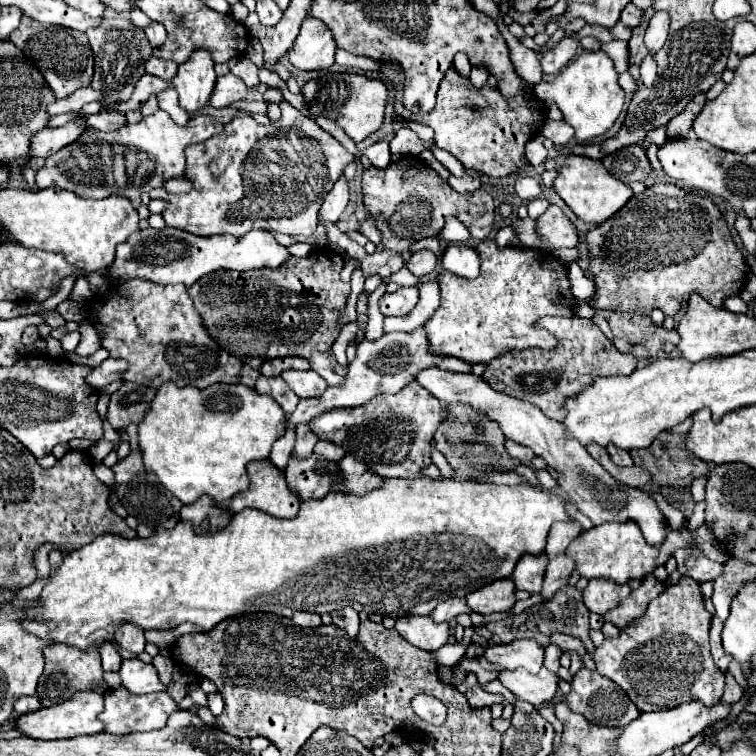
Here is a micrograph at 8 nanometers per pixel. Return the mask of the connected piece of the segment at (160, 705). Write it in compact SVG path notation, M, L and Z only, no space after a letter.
M125 687L109 689L103 693L105 697L105 709L101 711L101 721L105 725L105 733L113 735L129 735L135 731L153 731L165 727L167 719L171 713L175 713L179 707L177 703L163 691L163 693L153 693L153 695L133 695Z

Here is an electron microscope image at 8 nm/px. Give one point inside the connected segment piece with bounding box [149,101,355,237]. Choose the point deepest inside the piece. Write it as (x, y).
(237, 176)

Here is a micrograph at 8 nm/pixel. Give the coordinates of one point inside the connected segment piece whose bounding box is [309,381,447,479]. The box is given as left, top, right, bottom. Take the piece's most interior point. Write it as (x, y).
(393, 433)

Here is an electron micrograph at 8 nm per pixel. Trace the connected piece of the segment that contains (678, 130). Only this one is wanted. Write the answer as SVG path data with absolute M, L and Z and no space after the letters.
M699 93L699 95L687 105L687 109L685 109L681 115L677 115L675 119L669 121L669 125L667 125L667 137L669 137L669 139L681 139L681 137L687 137L689 129L693 127L695 117L701 113L701 109L703 109L705 103L707 103L705 93Z

